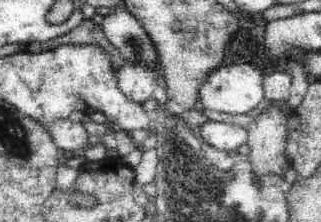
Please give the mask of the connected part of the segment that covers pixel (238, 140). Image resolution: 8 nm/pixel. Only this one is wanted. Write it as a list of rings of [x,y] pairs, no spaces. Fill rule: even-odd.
[[[208,120],[199,128],[199,136],[203,143],[222,151],[233,152],[247,143],[248,132],[240,124]]]

